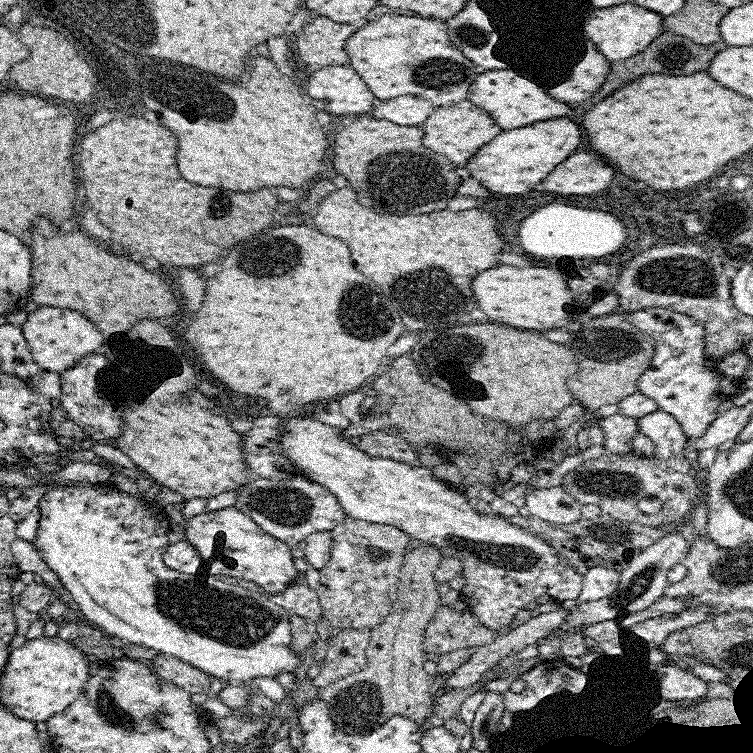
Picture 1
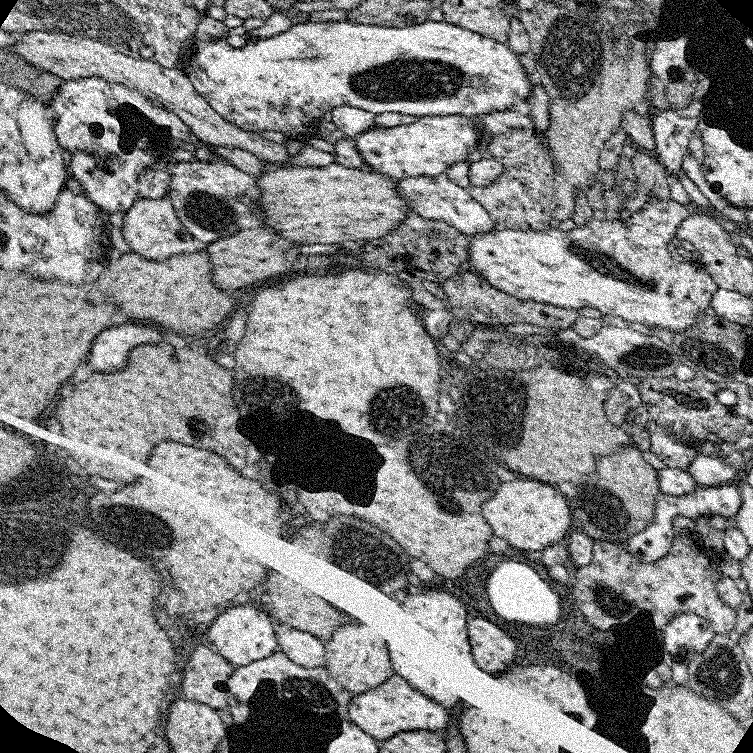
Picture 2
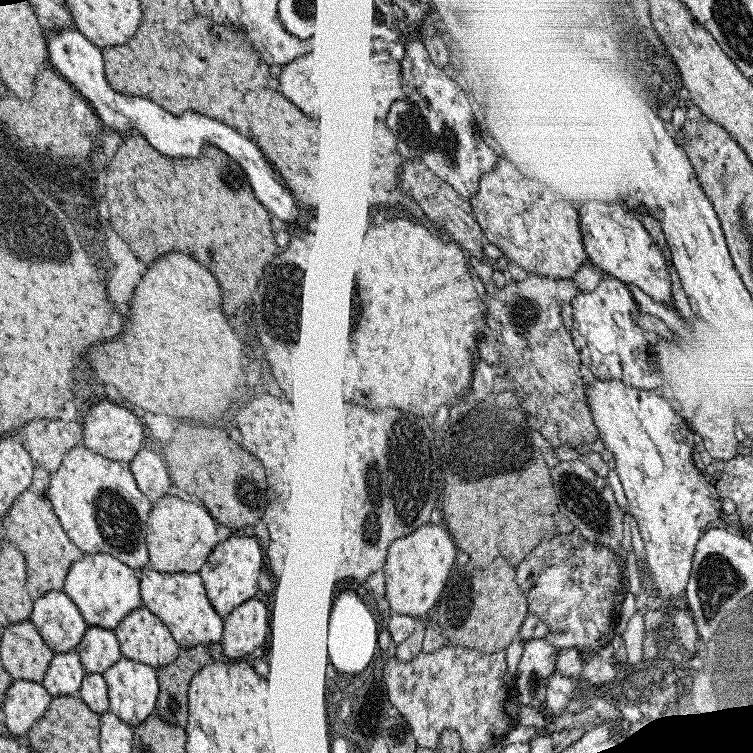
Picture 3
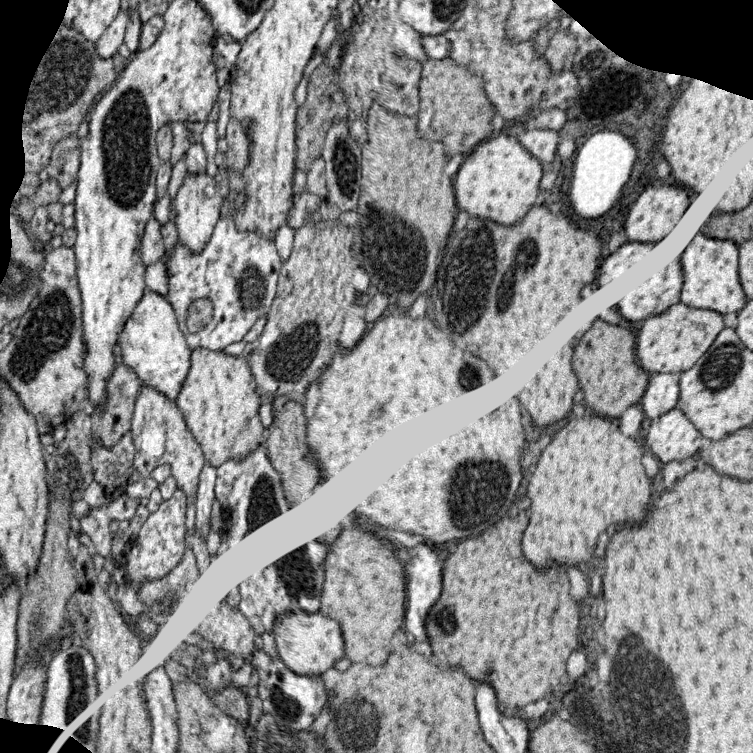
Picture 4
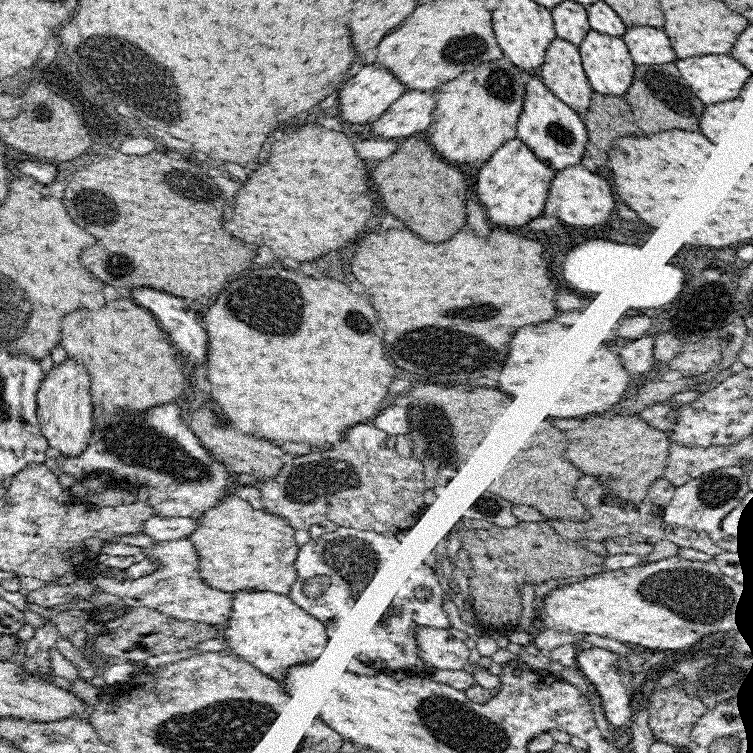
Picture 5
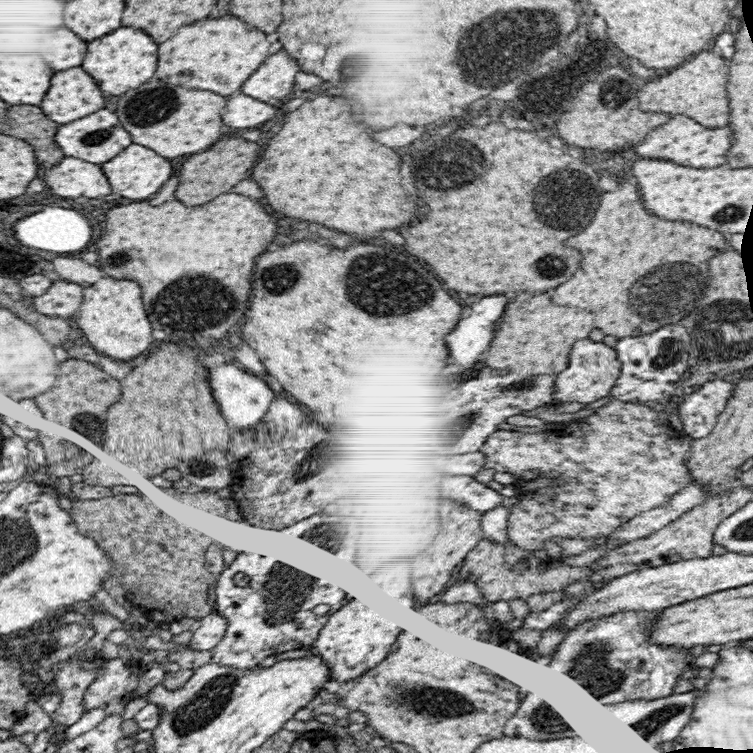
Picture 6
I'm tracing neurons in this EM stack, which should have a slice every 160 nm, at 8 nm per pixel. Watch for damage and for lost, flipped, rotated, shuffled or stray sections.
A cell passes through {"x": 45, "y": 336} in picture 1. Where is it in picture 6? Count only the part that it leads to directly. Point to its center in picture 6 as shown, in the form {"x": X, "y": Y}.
{"x": 593, "y": 371}

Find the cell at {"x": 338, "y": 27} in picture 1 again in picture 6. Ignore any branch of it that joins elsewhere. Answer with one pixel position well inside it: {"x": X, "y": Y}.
{"x": 261, "y": 5}

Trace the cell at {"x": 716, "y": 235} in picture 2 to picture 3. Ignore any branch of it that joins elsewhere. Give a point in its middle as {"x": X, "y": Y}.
{"x": 713, "y": 421}

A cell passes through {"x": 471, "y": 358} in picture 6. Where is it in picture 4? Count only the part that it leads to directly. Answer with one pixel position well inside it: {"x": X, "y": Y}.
{"x": 423, "y": 589}

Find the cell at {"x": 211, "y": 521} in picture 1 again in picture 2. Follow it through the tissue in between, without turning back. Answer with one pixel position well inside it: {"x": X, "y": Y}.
{"x": 430, "y": 145}

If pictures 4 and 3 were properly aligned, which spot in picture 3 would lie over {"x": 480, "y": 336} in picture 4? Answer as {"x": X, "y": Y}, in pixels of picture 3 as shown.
{"x": 384, "y": 440}

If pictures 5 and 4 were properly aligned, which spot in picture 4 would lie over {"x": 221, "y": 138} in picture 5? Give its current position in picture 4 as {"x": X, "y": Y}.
{"x": 614, "y": 574}

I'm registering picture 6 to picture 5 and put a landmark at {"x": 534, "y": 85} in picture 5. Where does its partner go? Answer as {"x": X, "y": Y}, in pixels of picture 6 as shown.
{"x": 115, "y": 107}

